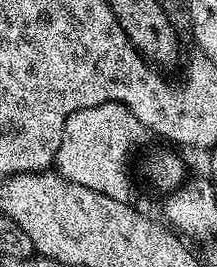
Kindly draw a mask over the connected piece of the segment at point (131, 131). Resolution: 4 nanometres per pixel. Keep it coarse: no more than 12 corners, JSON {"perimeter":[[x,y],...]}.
{"perimeter":[[123,104],[73,112],[56,171],[129,201],[142,124]]}

